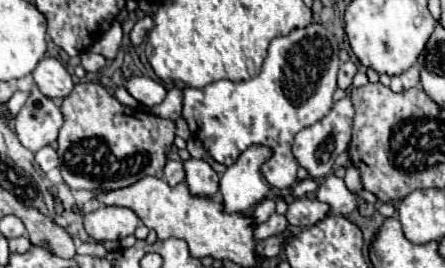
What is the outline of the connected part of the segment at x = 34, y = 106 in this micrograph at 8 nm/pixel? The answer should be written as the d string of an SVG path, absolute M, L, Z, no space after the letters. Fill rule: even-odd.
M34 84L28 101L16 115L16 135L20 143L36 153L38 149L56 141L60 127L62 113L58 105L46 95L42 95Z

